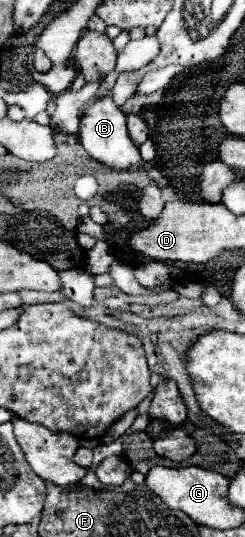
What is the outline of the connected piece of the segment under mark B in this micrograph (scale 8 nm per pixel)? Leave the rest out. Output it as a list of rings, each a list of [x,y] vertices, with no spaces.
[[[109,95],[95,99],[95,101],[83,111],[81,127],[79,127],[79,133],[77,133],[77,135],[79,135],[81,145],[87,149],[87,153],[89,153],[93,159],[97,159],[97,161],[101,161],[101,163],[105,163],[105,165],[109,165],[109,167],[113,167],[113,169],[137,167],[137,169],[145,171],[153,181],[157,181],[159,187],[163,187],[163,189],[169,187],[169,181],[165,179],[165,175],[163,175],[157,167],[149,169],[149,163],[145,163],[145,161],[141,159],[139,149],[133,145],[133,141],[131,141],[131,137],[129,137],[129,133],[127,133],[125,113],[113,103],[113,99],[111,99]]]

